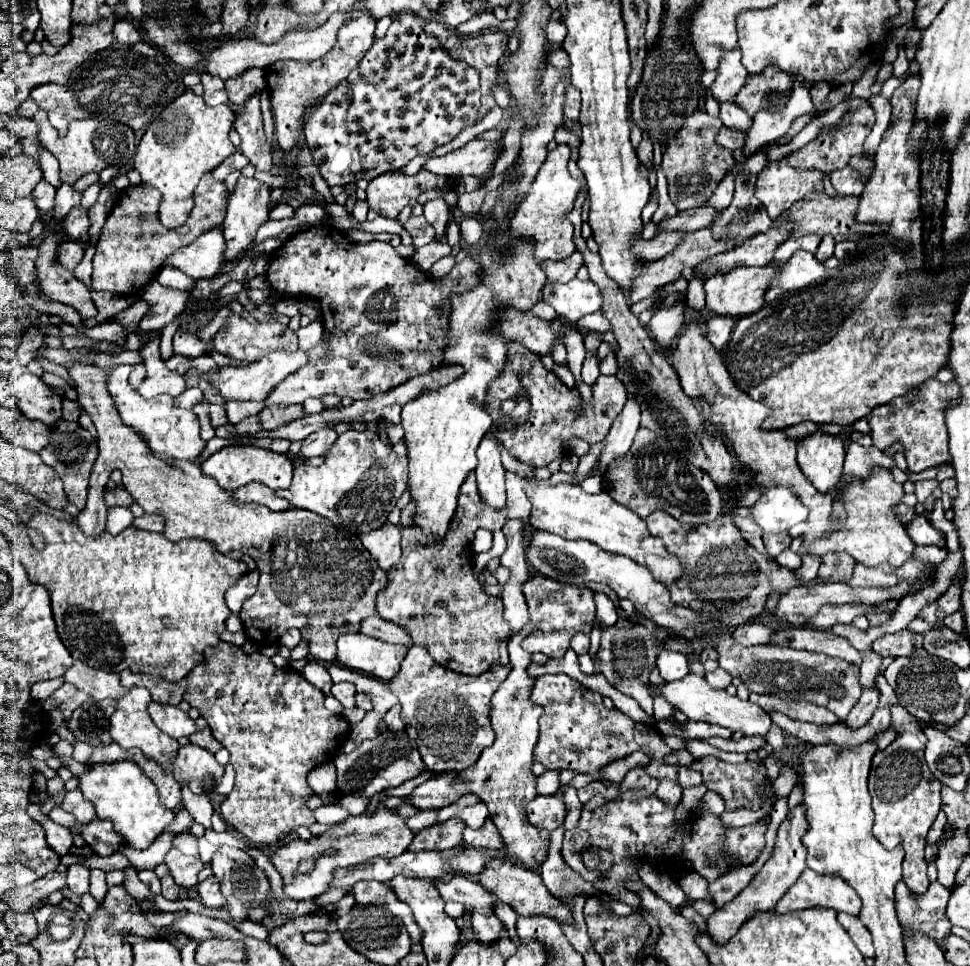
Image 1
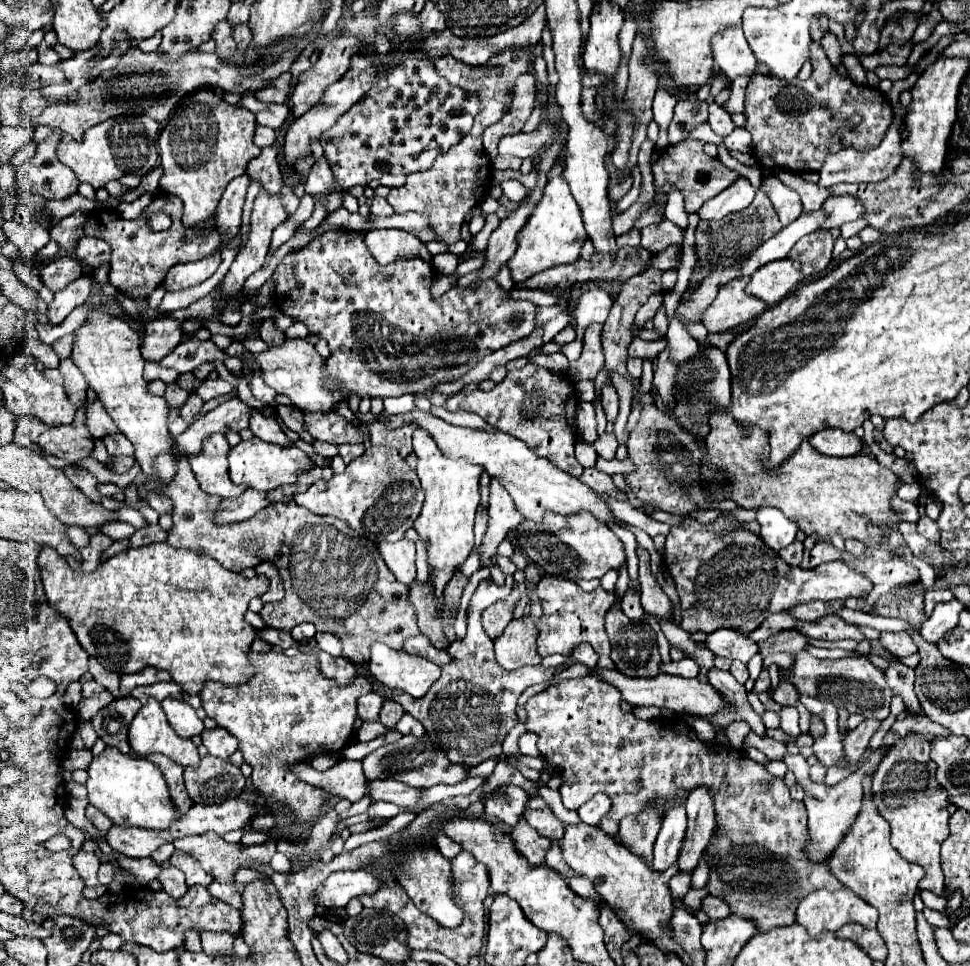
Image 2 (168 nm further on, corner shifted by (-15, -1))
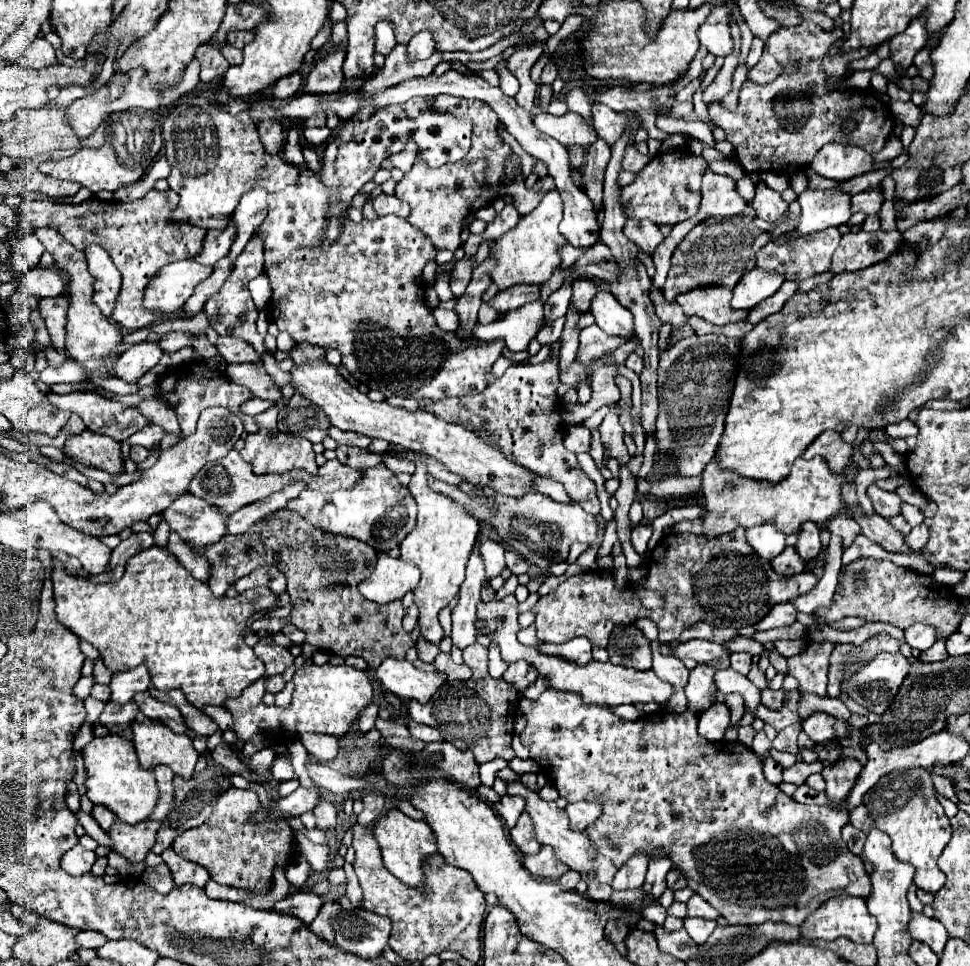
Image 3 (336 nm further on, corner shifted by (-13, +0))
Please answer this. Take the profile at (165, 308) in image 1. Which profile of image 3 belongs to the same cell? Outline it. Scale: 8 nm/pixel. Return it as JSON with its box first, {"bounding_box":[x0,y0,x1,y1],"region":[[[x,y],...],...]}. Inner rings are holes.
{"bounding_box":[115,340,163,382],"region":[[[151,340],[137,342],[129,346],[117,360],[115,376],[123,378],[125,382],[135,382],[145,372],[149,372],[159,362],[161,356],[163,356],[163,350],[159,342],[151,342]]]}

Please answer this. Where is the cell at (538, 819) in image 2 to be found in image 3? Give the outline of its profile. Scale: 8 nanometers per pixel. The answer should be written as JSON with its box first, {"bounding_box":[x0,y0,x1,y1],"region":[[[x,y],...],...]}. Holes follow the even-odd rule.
{"bounding_box":[511,812,541,854],"region":[[[523,812],[519,816],[515,828],[511,830],[511,838],[519,846],[519,850],[525,854],[537,854],[541,850],[541,844],[535,838],[535,826],[533,826],[527,812]]]}

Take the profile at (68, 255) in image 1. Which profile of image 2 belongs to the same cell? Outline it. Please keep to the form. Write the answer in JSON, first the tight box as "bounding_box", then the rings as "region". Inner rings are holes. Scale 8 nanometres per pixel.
{"bounding_box":[41,257,83,293],"region":[[[55,257],[41,269],[41,281],[53,293],[65,289],[79,275],[83,275],[83,265],[73,257]]]}

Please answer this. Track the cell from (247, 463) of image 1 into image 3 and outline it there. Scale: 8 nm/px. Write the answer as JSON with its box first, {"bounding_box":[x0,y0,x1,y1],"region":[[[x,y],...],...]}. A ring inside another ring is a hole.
{"bounding_box":[241,428,317,474],"region":[[[261,428],[255,434],[247,434],[245,448],[241,450],[241,456],[247,464],[251,464],[255,474],[287,474],[291,470],[305,470],[309,474],[315,474],[317,462],[315,462],[315,452],[311,446],[313,444],[301,436],[283,434],[277,428],[275,430]],[[275,470],[281,470],[281,472],[275,472]]]}

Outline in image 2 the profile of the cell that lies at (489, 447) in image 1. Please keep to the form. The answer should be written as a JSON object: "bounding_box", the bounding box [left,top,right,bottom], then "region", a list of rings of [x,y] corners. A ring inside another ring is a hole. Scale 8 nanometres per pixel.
{"bounding_box":[477,479,523,569],"region":[[[491,479],[491,495],[489,495],[489,527],[483,535],[481,545],[477,547],[481,569],[493,569],[493,557],[497,553],[499,543],[507,537],[511,529],[515,529],[523,515],[515,509],[515,503],[511,501],[511,495],[503,489],[503,485],[497,479]]]}

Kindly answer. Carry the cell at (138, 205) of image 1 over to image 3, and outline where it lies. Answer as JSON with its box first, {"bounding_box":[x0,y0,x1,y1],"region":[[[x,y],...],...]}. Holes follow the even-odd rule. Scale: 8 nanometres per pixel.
{"bounding_box":[19,190,205,330],"region":[[[151,190],[145,198],[135,200],[135,202],[101,202],[101,200],[87,200],[81,204],[55,204],[55,202],[23,202],[19,206],[19,232],[29,232],[29,228],[53,228],[57,232],[61,232],[65,236],[65,240],[69,240],[75,248],[87,248],[89,244],[99,244],[105,246],[113,264],[117,266],[117,270],[121,272],[121,290],[119,296],[115,300],[115,308],[111,314],[111,320],[115,320],[119,326],[127,330],[139,330],[139,328],[147,328],[151,324],[155,324],[163,314],[161,312],[151,312],[143,308],[143,298],[145,298],[145,288],[149,286],[149,282],[155,278],[155,274],[171,264],[173,260],[183,260],[183,258],[195,258],[197,254],[201,254],[203,248],[203,240],[205,240],[205,230],[197,228],[197,226],[183,226],[177,222],[169,220],[170,214],[177,209],[179,203],[179,195],[173,190],[167,192],[155,192]]]}

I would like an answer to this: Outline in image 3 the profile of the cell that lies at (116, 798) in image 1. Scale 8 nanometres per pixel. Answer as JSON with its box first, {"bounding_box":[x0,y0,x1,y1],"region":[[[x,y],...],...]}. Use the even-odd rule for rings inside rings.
{"bounding_box":[81,734,159,824],"region":[[[107,734],[103,738],[93,738],[83,748],[81,754],[85,758],[85,768],[87,768],[87,780],[85,780],[87,798],[93,804],[107,806],[121,822],[127,824],[149,820],[159,800],[159,788],[153,770],[143,768],[139,764],[133,742],[115,734]]]}

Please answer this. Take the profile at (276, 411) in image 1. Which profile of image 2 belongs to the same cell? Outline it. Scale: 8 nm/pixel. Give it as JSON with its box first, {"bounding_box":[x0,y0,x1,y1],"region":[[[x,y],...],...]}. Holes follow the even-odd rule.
{"bounding_box":[305,413,363,445],"region":[[[305,413],[305,425],[317,441],[333,445],[363,443],[359,429],[339,413]]]}

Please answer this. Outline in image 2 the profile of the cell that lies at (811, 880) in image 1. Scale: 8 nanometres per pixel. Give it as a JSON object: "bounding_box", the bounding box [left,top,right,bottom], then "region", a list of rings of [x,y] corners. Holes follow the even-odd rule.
{"bounding_box":[797,887,877,937],"region":[[[843,887],[839,891],[819,889],[815,893],[809,893],[799,903],[797,923],[803,925],[811,937],[821,935],[823,931],[833,931],[835,933],[835,931],[839,931],[847,923],[857,923],[857,925],[863,925],[865,929],[875,929],[875,925],[877,925],[877,909],[871,907],[869,903],[865,903],[855,893],[851,893],[851,889],[847,889],[847,887]]]}

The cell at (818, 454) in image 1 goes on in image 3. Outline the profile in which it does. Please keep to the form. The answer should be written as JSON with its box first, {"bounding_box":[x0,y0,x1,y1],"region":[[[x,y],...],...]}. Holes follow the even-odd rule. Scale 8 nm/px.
{"bounding_box":[805,430,853,472],"region":[[[829,430],[817,436],[817,440],[813,440],[813,444],[805,450],[805,456],[821,456],[829,462],[829,468],[833,468],[833,472],[843,472],[851,464],[853,446],[847,444],[839,432]]]}

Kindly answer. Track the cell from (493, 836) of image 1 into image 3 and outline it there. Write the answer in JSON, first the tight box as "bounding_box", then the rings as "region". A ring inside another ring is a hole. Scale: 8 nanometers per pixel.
{"bounding_box":[519,846,569,880],"region":[[[543,846],[539,854],[519,854],[521,864],[533,874],[533,876],[541,876],[541,878],[551,878],[557,880],[561,878],[563,872],[567,872],[569,868],[555,856],[555,850],[551,846]]]}

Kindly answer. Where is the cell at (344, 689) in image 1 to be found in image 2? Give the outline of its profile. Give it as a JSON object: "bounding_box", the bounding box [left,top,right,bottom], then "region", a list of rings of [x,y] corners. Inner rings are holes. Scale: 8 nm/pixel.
{"bounding_box":[359,691,383,721],"region":[[[375,691],[365,693],[363,697],[359,697],[359,717],[363,721],[379,721],[381,703],[383,703],[383,697],[379,693]]]}

